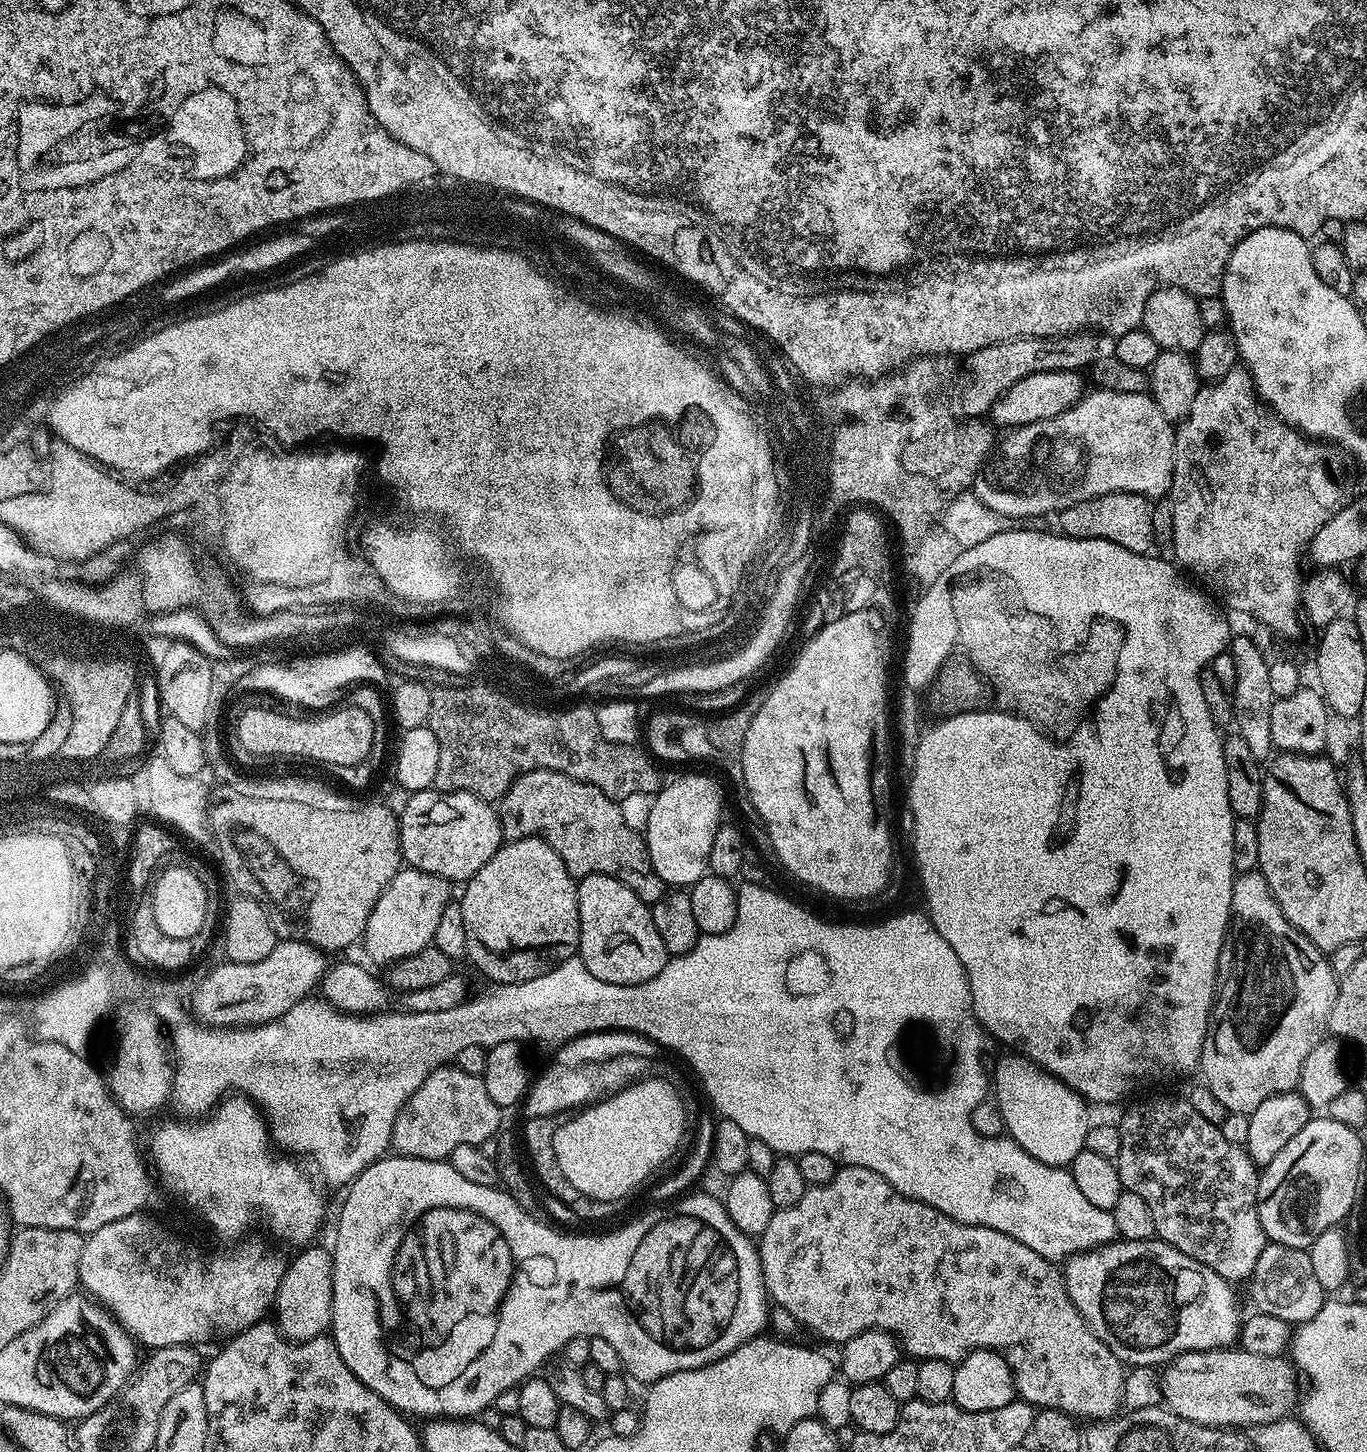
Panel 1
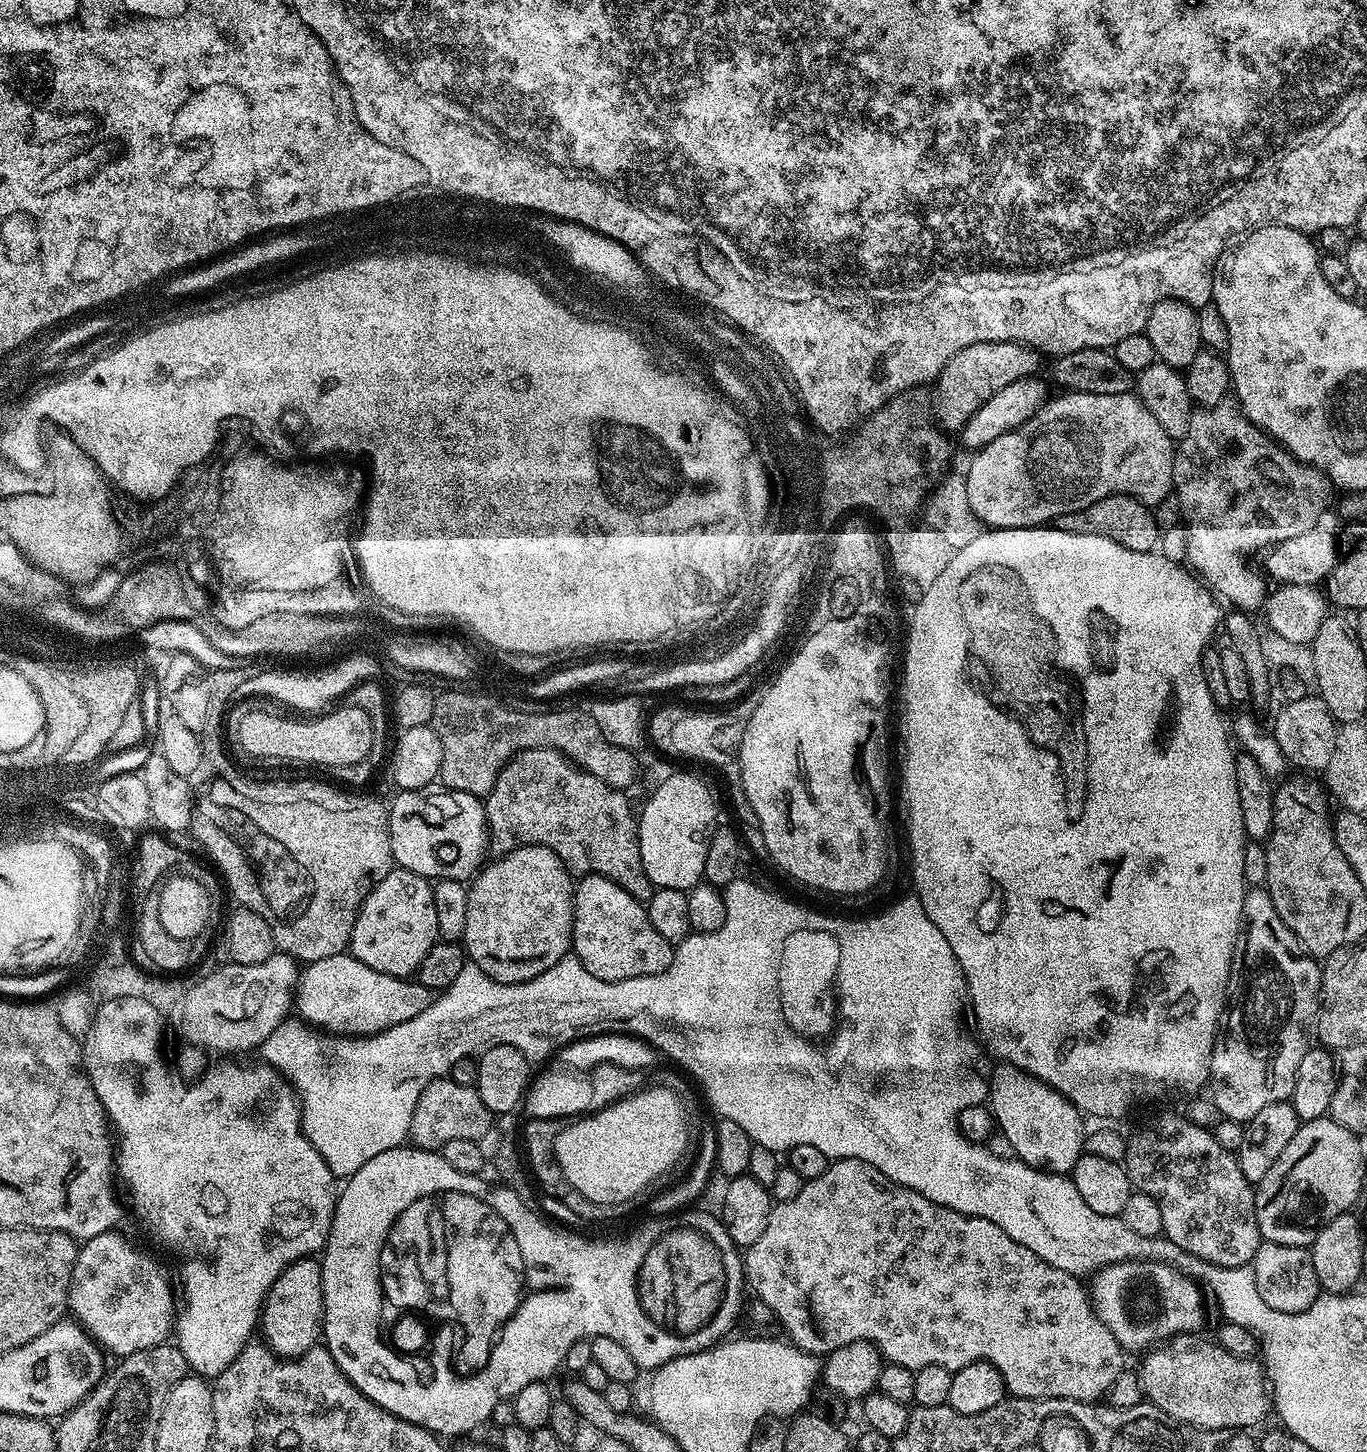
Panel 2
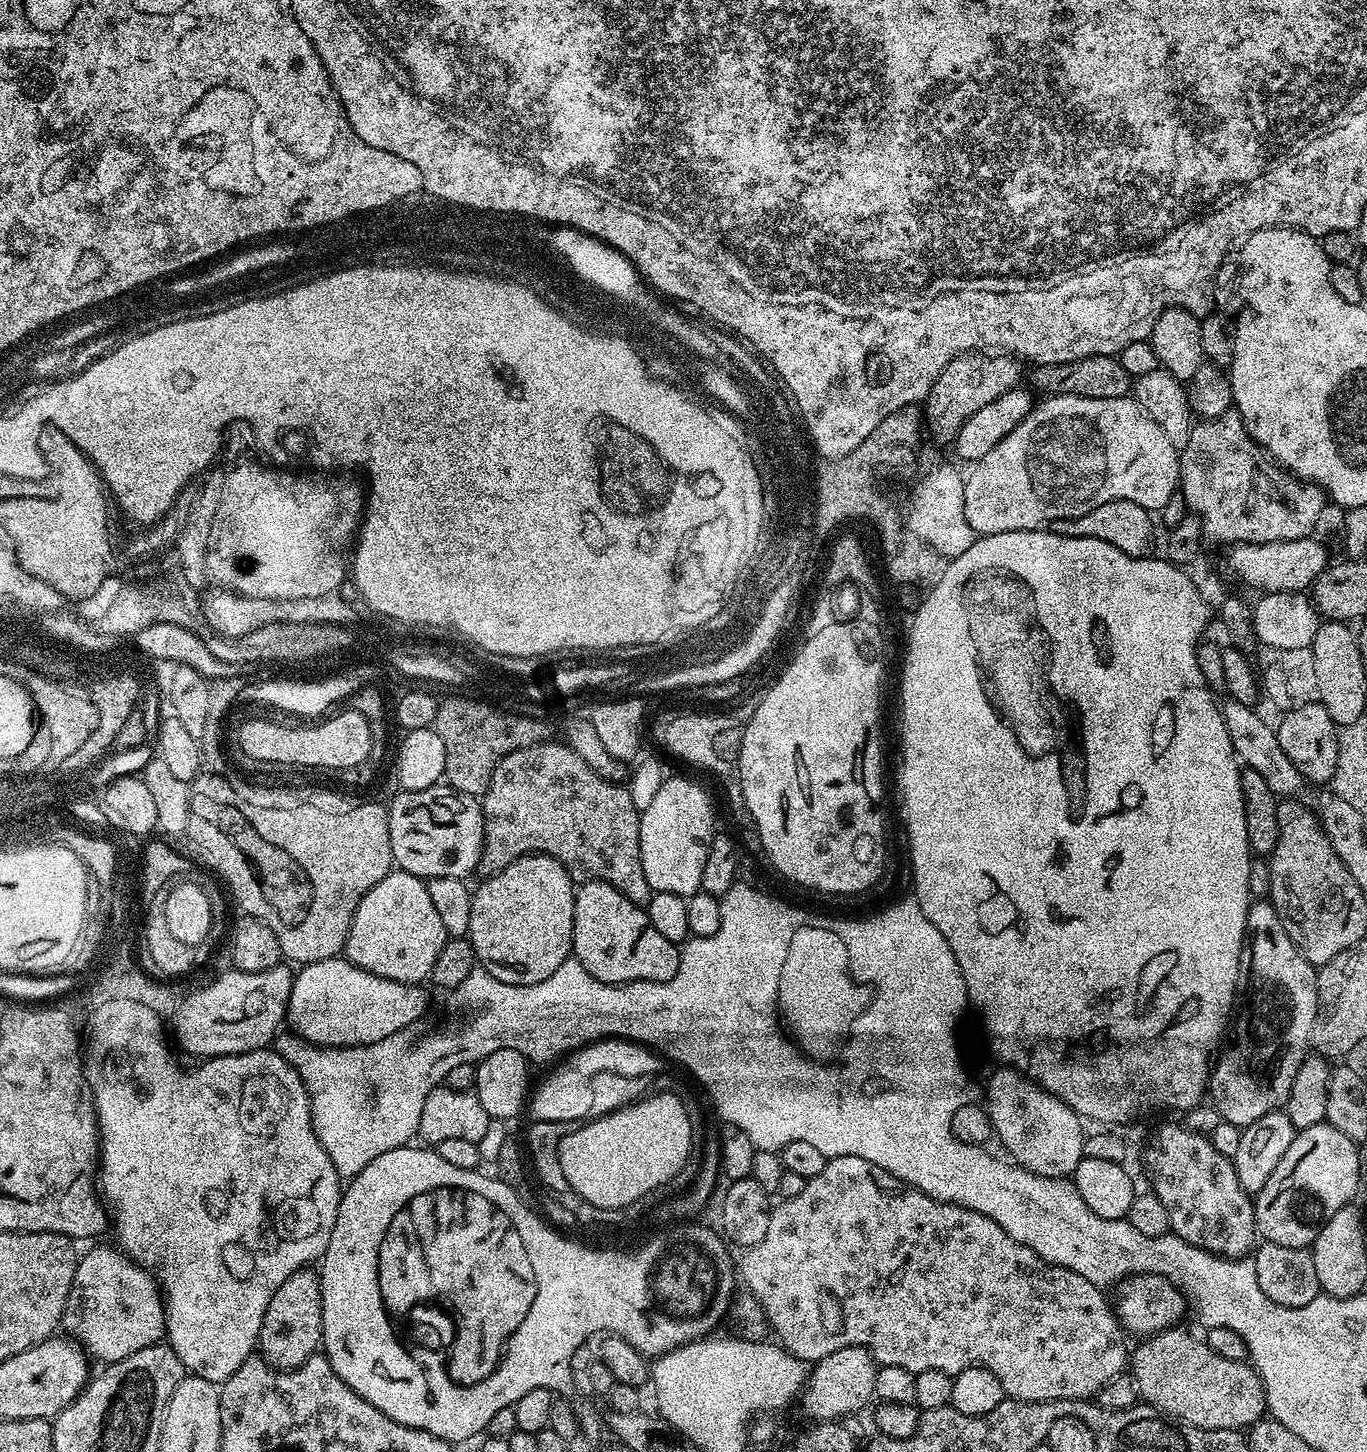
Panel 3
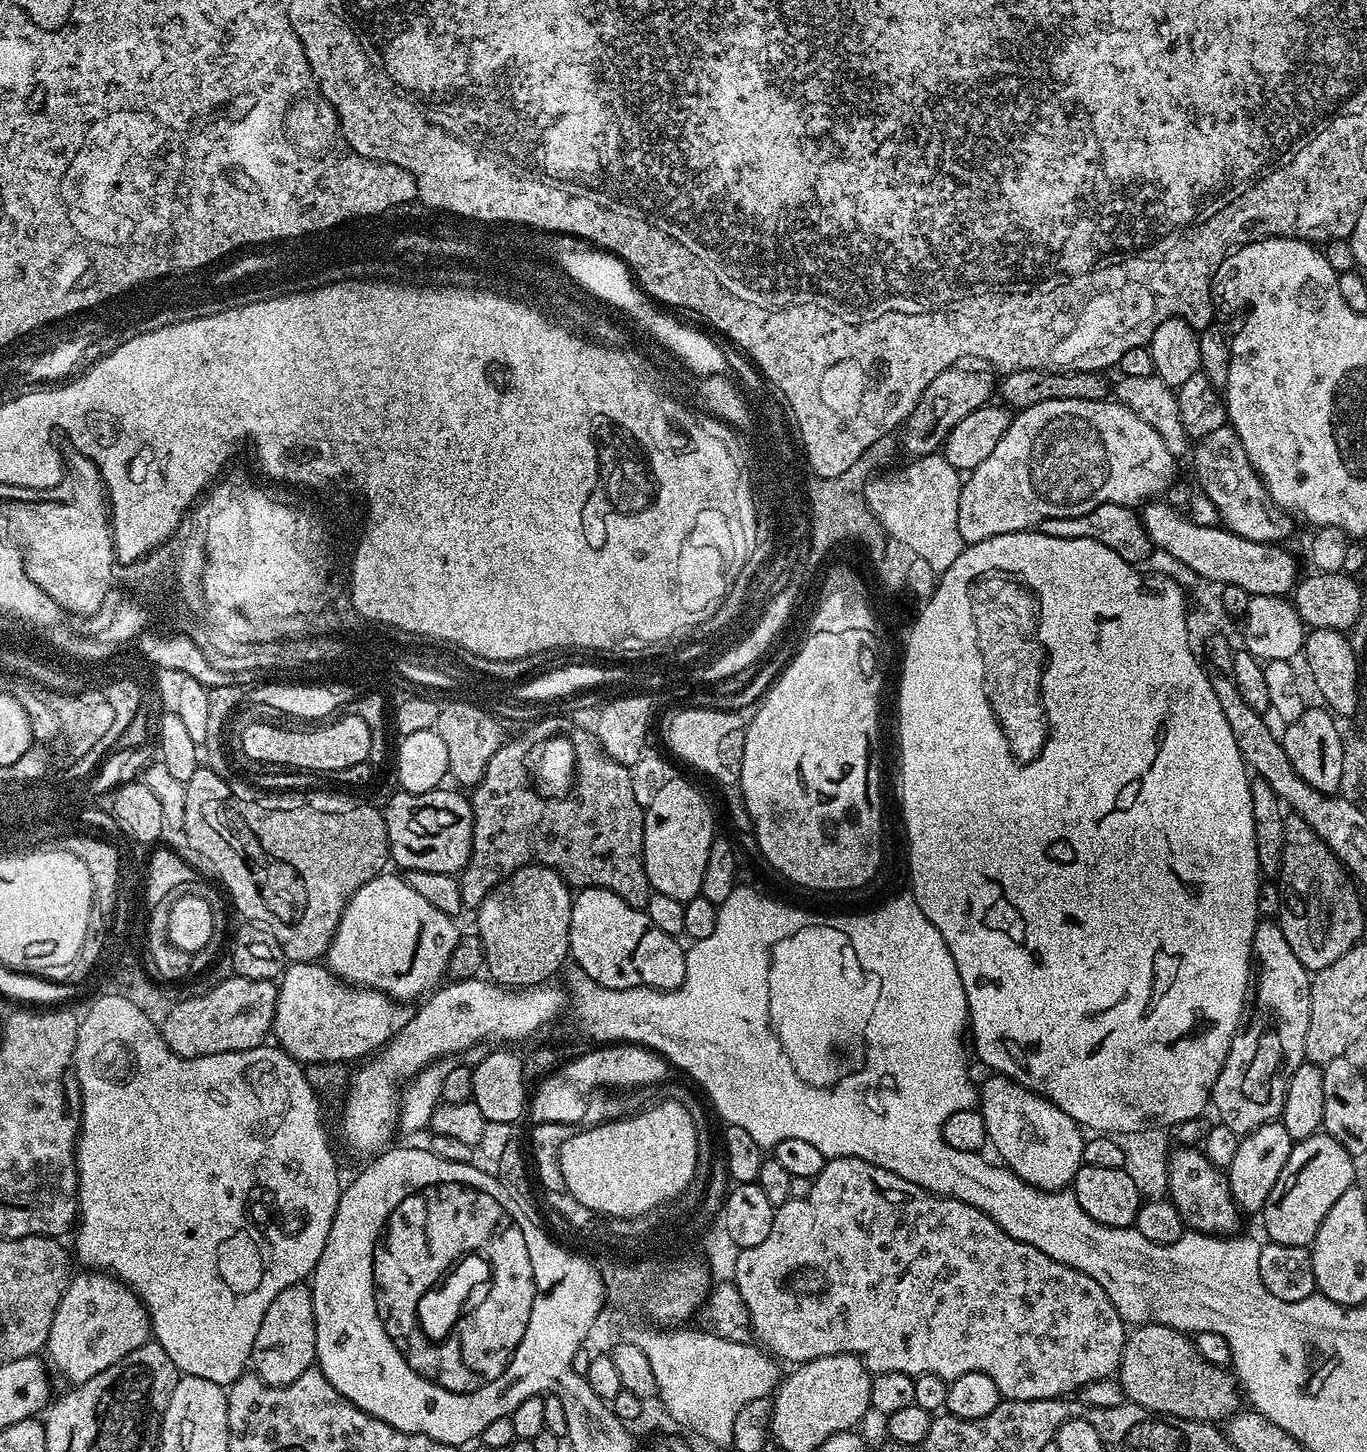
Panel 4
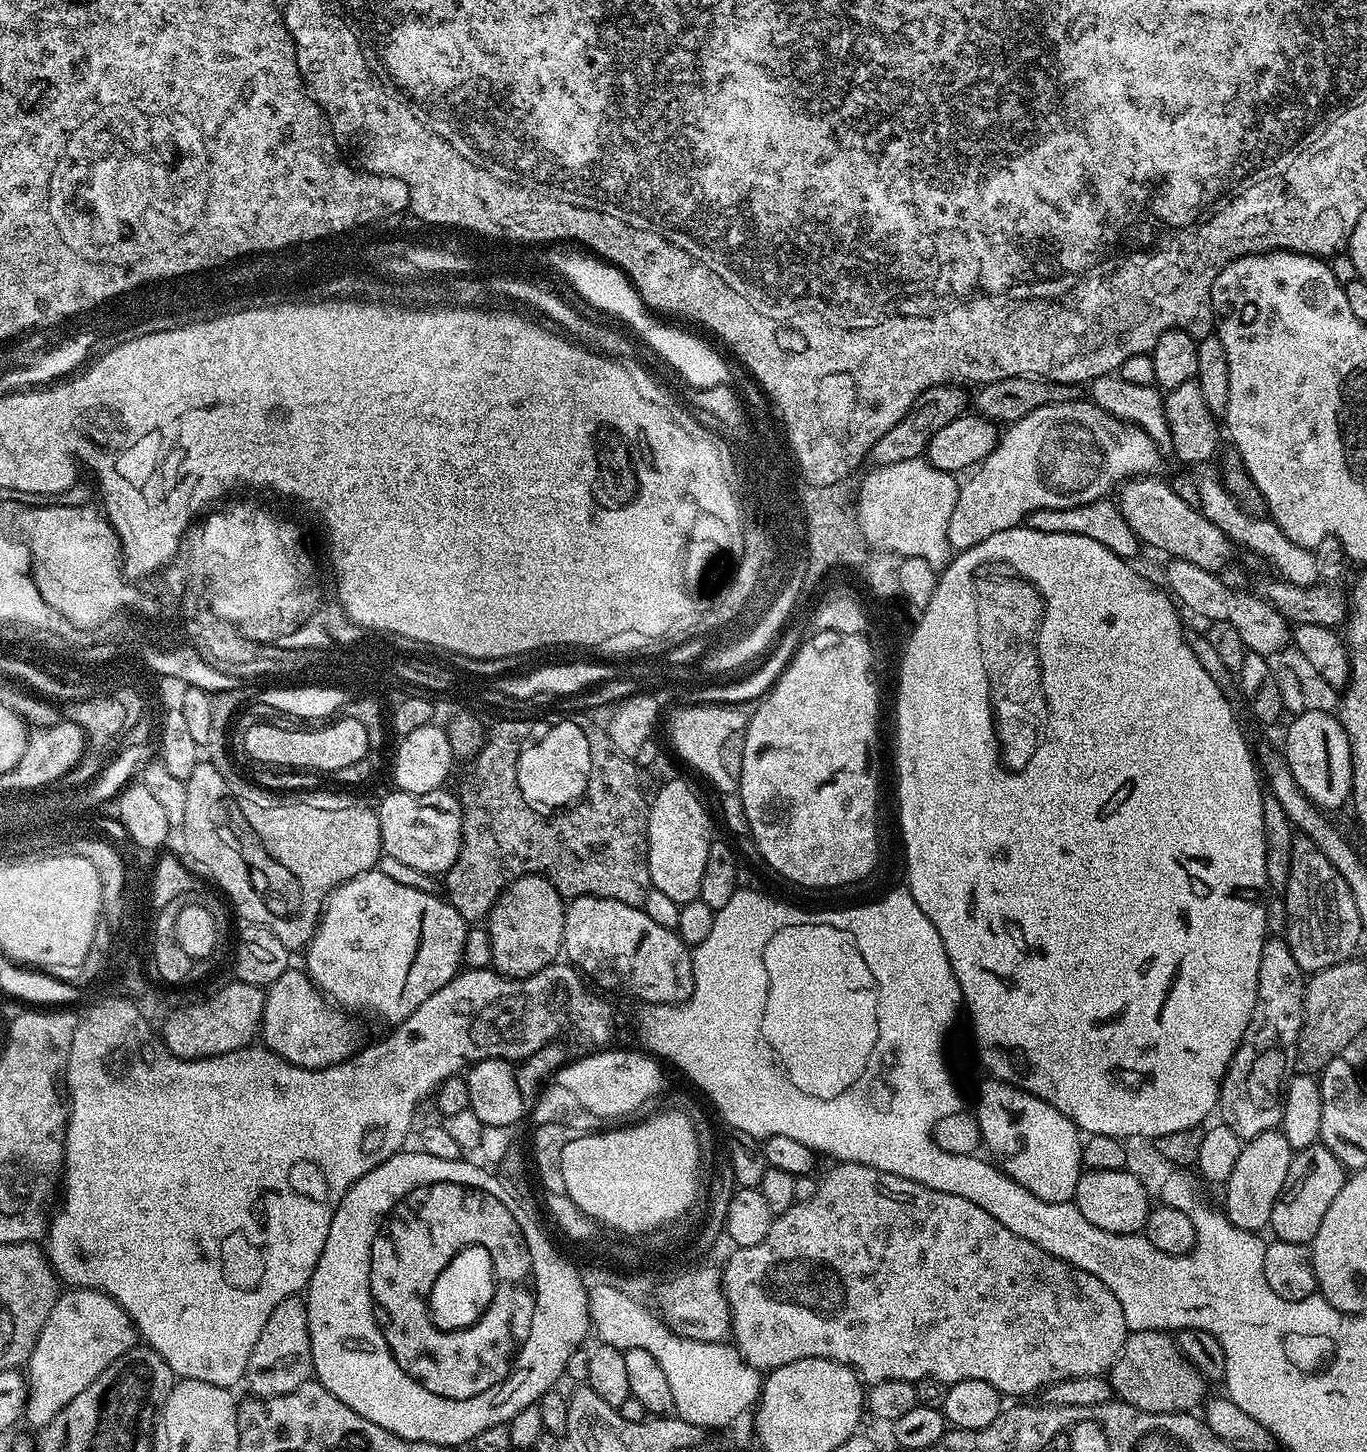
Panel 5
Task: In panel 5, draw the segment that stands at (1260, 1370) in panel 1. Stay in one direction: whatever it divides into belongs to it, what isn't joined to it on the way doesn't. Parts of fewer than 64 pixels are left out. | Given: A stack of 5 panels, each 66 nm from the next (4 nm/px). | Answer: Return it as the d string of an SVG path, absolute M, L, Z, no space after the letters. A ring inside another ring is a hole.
M1154 1330L1128 1333L1110 1369L1115 1399L1147 1412L1192 1412L1205 1403L1206 1379L1184 1357L1177 1341L1168 1336L1167 1331Z

